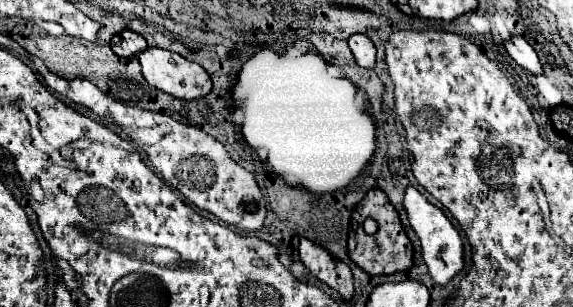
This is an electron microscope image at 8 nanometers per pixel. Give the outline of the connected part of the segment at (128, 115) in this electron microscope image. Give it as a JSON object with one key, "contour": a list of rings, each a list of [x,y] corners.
{"contour":[[[46,71],[46,83],[60,95],[68,97],[70,101],[92,109],[96,115],[106,117],[110,113],[110,121],[120,125],[126,135],[148,153],[156,171],[174,187],[178,189],[194,207],[216,215],[220,221],[234,225],[242,231],[258,231],[266,219],[266,201],[256,183],[256,177],[242,169],[224,149],[220,141],[206,135],[198,127],[182,125],[168,115],[128,107],[120,101],[110,101],[94,83],[86,79],[64,79],[60,75],[52,75]]]}

